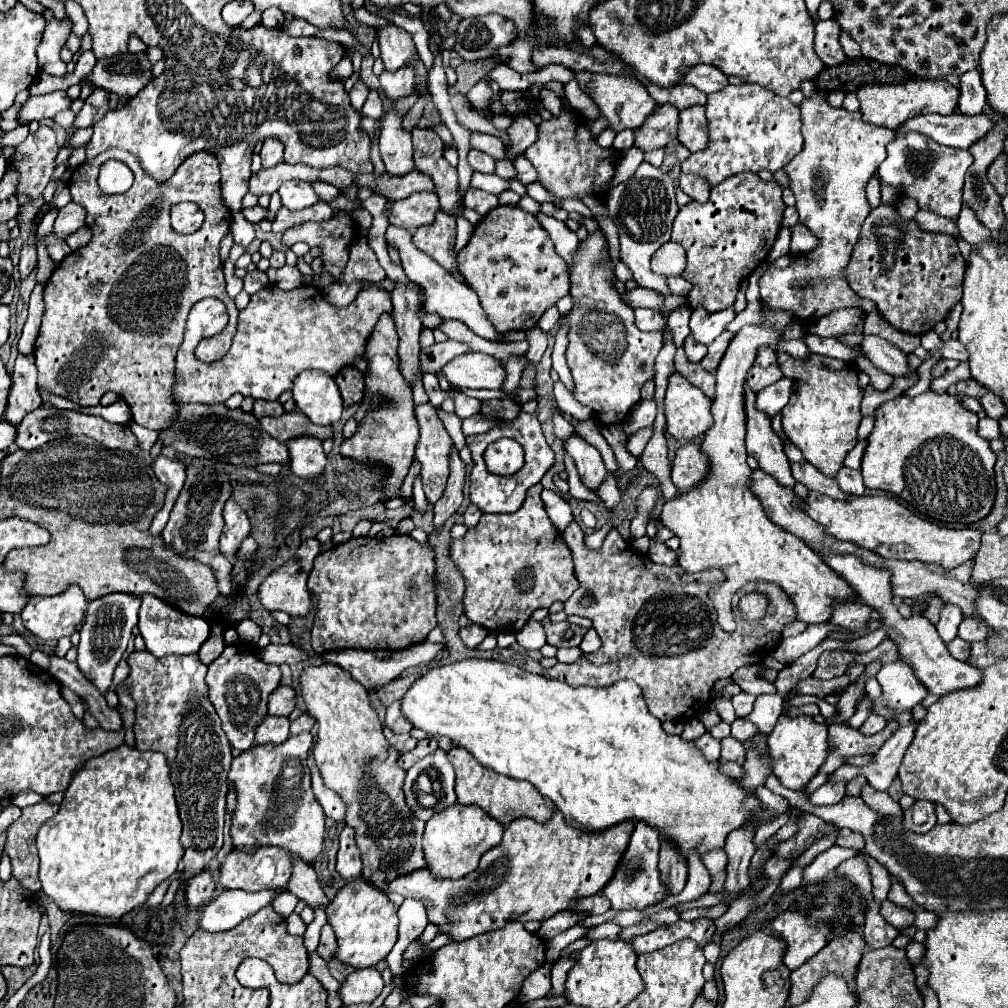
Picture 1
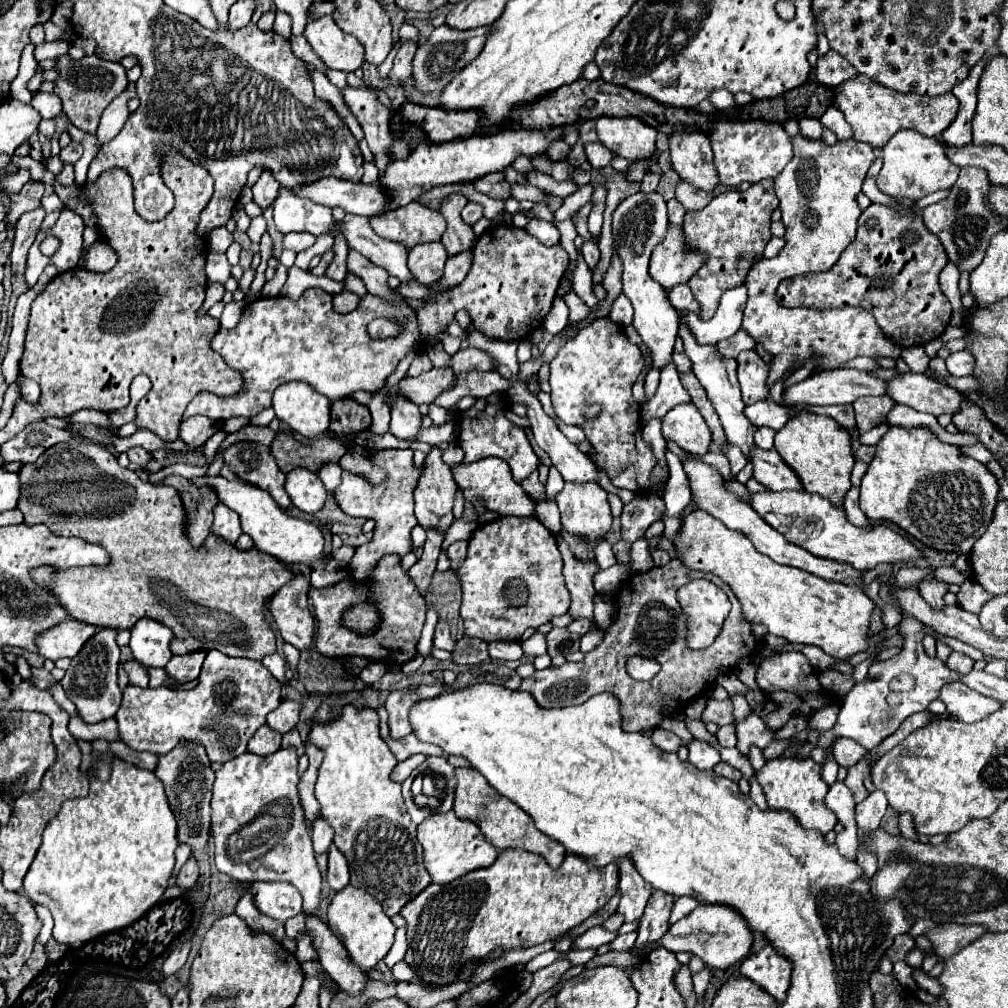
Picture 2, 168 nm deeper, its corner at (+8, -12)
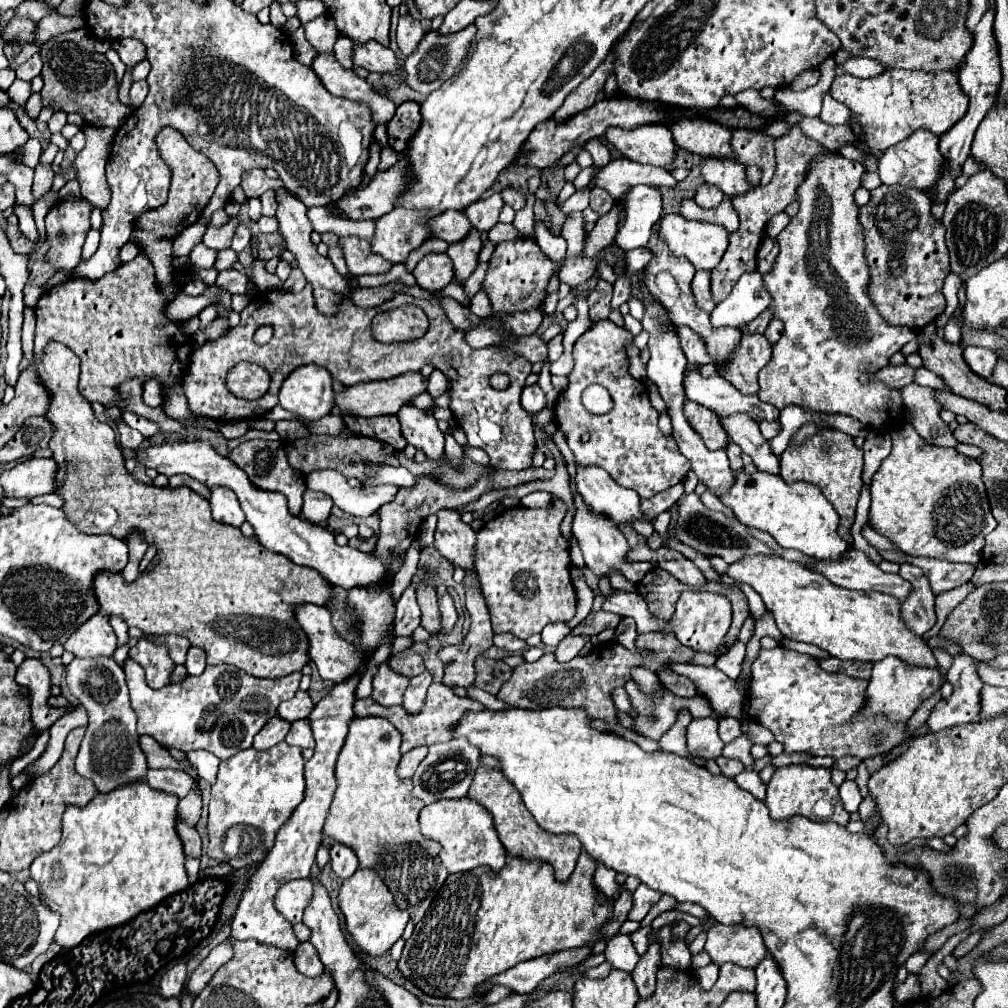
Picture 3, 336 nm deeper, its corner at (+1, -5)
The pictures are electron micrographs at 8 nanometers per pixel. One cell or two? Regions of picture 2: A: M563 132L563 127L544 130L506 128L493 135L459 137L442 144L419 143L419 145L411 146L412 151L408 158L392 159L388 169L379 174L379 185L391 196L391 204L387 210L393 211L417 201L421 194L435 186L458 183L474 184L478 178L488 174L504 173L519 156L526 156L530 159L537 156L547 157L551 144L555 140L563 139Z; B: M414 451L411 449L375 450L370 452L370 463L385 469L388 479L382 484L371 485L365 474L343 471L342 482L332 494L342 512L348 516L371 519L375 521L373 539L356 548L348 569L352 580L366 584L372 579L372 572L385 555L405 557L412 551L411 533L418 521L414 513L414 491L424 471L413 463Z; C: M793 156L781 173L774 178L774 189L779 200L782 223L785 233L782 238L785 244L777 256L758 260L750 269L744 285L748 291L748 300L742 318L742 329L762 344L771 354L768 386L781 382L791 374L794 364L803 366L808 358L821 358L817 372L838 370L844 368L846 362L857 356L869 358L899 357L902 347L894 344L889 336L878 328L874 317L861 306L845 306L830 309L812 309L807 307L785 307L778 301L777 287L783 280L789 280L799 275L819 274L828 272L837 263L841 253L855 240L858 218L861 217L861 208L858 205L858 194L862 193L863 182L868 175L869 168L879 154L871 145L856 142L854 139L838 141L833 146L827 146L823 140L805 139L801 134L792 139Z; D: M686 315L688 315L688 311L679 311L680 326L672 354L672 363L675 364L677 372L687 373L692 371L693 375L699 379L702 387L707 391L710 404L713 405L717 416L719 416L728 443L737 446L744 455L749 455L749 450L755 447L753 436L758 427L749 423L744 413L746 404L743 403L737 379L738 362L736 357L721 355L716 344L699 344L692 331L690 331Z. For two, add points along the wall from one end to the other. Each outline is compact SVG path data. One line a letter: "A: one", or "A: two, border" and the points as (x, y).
A: one
B: one
C: one
D: two, border (678, 337), (682, 339), (683, 348), (692, 370)

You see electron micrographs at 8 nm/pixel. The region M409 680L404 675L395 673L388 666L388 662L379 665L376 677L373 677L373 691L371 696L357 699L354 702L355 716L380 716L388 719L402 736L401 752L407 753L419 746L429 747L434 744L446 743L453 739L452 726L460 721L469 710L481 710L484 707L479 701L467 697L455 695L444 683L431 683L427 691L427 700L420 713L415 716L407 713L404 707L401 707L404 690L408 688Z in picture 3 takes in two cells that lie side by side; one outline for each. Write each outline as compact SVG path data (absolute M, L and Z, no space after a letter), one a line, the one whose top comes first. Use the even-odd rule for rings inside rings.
M388 662L379 665L376 677L373 677L372 699L385 707L401 705L404 690L408 688L409 680L404 675L395 673Z
M431 683L427 691L427 700L424 702L420 713L415 716L407 713L407 710L404 710L404 707L401 707L401 705L388 707L380 705L380 703L374 701L371 696L357 699L357 701L354 702L354 714L355 716L372 715L388 719L388 721L400 731L402 736L402 753L407 753L419 746L430 748L431 745L446 743L450 741L450 739L453 739L452 726L455 722L460 721L467 711L481 710L484 708L479 701L467 697L459 697L455 695L452 690L453 688L444 685L444 683Z

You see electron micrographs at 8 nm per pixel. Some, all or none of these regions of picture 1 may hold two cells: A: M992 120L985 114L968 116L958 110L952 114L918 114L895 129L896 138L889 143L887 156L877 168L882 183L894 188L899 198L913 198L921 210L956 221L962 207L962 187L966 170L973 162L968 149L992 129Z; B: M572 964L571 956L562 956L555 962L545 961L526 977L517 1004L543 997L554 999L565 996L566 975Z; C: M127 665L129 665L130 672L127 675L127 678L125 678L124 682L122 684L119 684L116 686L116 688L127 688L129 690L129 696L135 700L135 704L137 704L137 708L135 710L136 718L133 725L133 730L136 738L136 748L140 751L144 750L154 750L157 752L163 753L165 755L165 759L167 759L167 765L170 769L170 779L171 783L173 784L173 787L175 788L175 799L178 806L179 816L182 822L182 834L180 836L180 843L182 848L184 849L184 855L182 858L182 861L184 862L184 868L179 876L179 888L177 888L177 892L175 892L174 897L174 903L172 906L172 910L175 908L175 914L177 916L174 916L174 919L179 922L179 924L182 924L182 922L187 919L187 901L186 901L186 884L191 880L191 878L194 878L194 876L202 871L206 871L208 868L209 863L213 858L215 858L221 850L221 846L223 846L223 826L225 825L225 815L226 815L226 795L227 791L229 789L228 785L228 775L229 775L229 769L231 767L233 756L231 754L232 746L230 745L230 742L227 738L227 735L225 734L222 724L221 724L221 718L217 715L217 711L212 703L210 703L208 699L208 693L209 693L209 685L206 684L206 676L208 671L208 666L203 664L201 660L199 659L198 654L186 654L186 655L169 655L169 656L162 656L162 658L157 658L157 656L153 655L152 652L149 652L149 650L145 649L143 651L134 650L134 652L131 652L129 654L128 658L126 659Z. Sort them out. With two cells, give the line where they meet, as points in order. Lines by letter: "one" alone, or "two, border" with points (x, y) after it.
A: two, border (896, 135), (914, 130), (924, 133), (946, 146), (967, 149)
B: two, border (554, 962), (550, 969), (549, 990), (545, 994), (546, 996)
C: one

